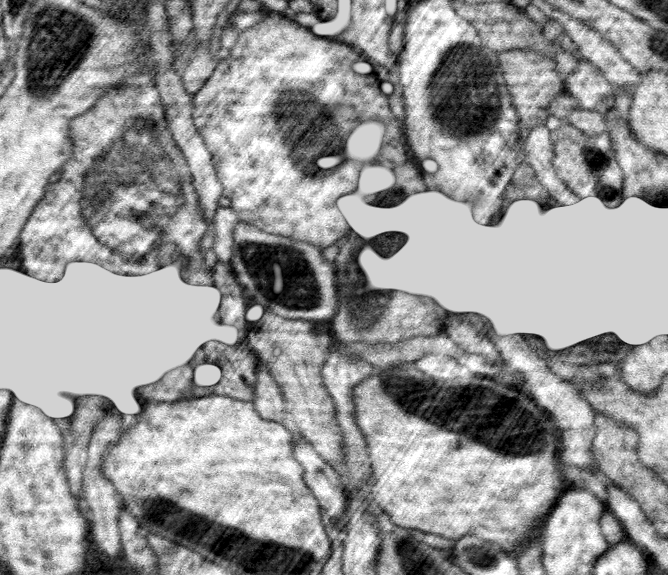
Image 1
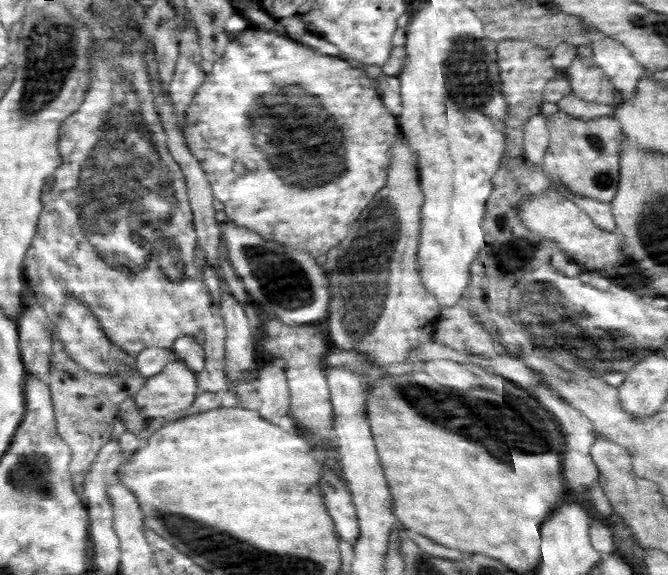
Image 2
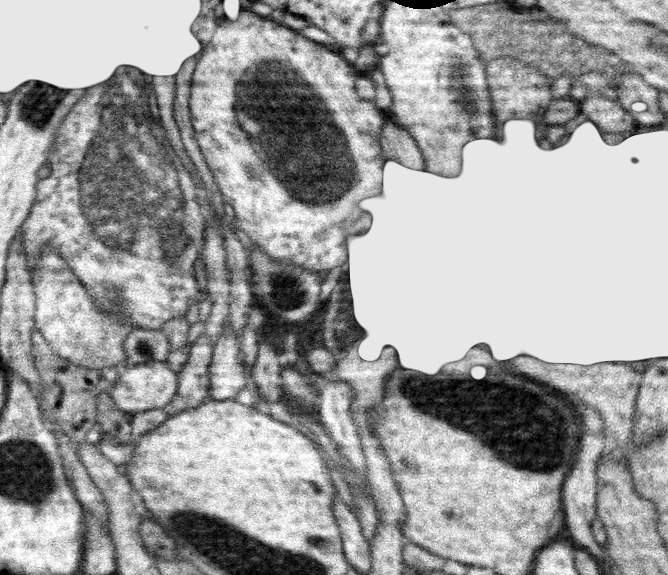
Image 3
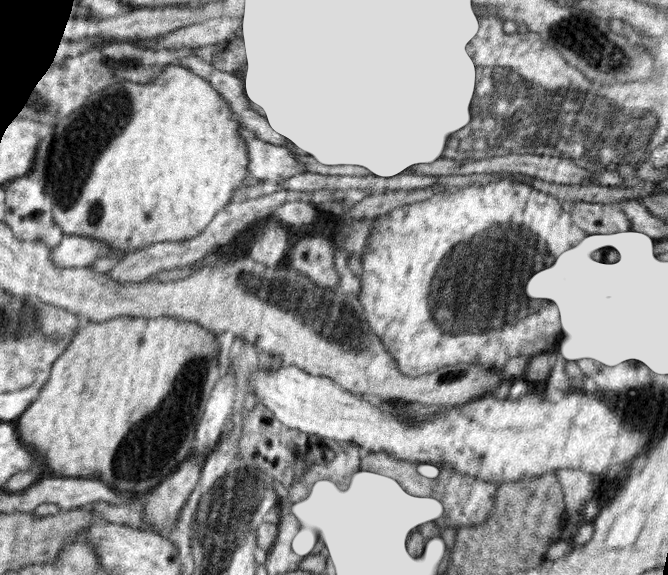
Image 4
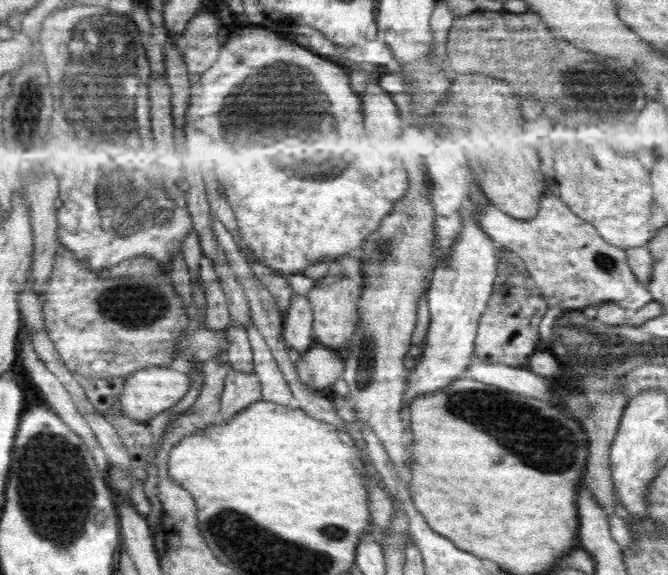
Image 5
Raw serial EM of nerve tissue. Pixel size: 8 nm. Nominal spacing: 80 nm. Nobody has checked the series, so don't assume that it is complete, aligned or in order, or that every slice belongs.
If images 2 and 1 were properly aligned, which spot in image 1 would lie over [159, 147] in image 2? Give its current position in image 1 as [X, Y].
[166, 141]

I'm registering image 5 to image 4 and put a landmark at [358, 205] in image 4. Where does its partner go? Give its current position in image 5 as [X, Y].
[265, 283]

